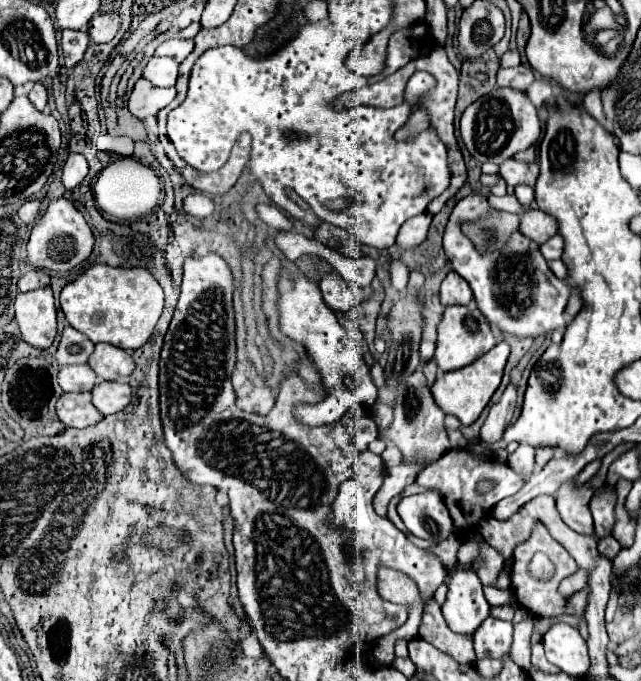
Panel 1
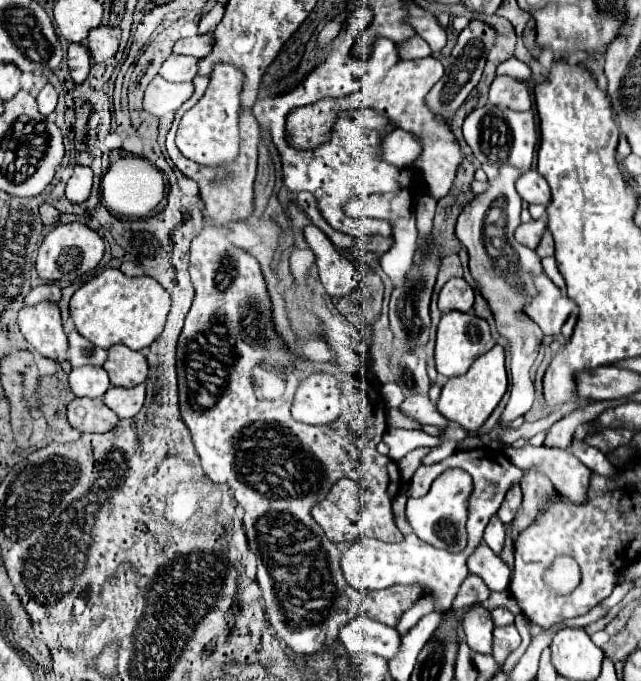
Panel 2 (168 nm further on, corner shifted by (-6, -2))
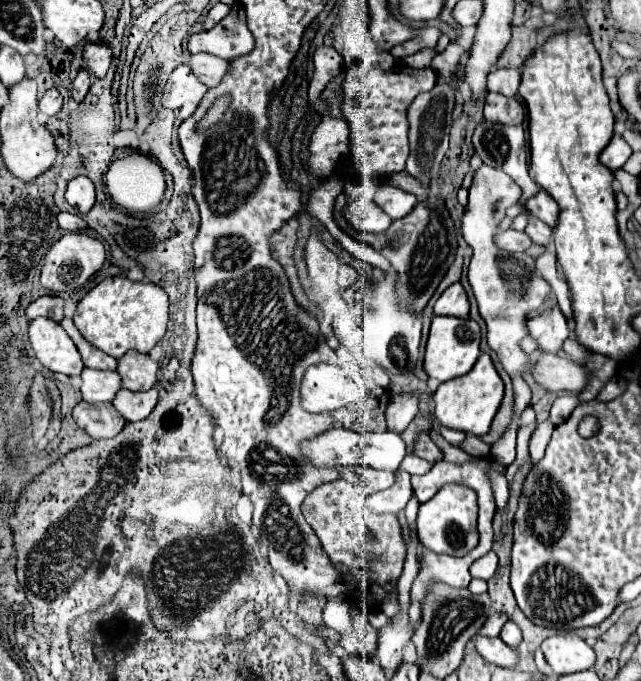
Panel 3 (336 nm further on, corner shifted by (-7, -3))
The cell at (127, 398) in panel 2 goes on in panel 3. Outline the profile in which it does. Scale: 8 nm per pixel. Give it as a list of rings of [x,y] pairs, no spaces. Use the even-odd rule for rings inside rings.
[[[154,387],[150,391],[140,391],[140,393],[120,389],[112,405],[126,421],[142,421],[150,415],[156,401],[158,401],[158,391]]]

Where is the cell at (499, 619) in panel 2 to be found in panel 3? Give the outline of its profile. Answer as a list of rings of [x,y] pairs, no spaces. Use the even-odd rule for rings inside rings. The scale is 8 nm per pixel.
[[[492,613],[492,615],[486,619],[486,623],[484,623],[484,627],[480,629],[480,633],[482,633],[482,635],[488,635],[488,637],[498,637],[506,621],[508,621],[506,615]]]

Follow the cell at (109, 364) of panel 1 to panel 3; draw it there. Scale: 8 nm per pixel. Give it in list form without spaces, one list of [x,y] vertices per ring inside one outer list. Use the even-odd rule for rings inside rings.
[[[128,351],[124,357],[118,359],[116,371],[122,379],[122,387],[130,391],[148,391],[156,383],[158,363],[144,353]]]

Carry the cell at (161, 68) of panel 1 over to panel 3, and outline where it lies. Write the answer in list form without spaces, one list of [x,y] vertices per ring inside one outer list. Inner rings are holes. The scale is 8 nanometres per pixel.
[[[196,53],[190,55],[190,59],[186,61],[186,65],[190,67],[190,71],[206,85],[206,87],[216,87],[222,79],[222,75],[228,69],[228,61],[208,55],[208,53]]]

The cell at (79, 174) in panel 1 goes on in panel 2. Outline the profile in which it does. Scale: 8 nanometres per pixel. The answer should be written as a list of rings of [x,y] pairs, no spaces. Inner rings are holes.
[[[75,166],[73,176],[67,182],[65,196],[73,204],[83,204],[89,194],[91,194],[91,184],[93,184],[93,172],[89,166]]]

